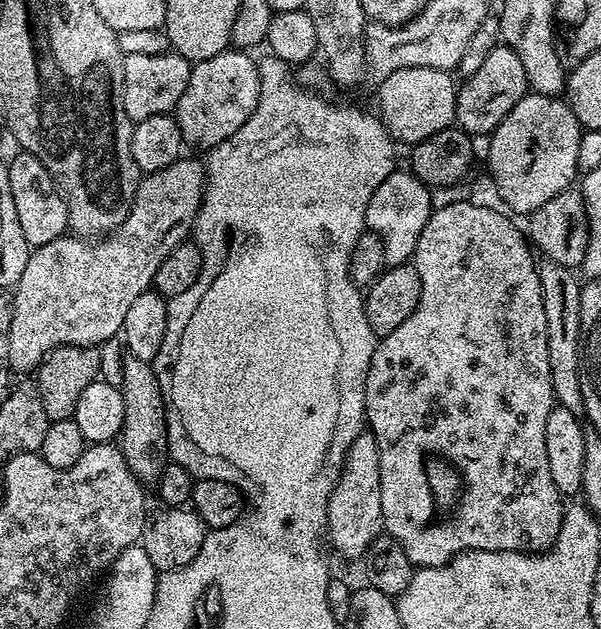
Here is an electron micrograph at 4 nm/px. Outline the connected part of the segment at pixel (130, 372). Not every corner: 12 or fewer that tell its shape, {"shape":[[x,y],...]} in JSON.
{"shape":[[148,360],[123,362],[119,447],[142,482],[171,453],[164,396]]}

